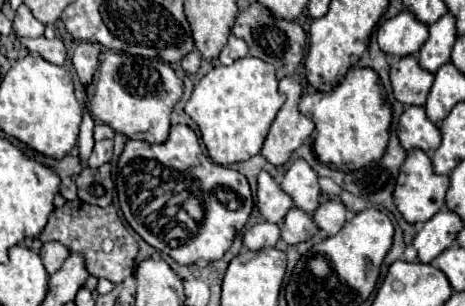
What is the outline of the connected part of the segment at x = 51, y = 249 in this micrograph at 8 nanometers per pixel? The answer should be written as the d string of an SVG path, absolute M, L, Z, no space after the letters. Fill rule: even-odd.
M46 242L40 250L40 256L44 260L48 274L54 274L64 264L64 260L70 256L70 250L60 242Z

